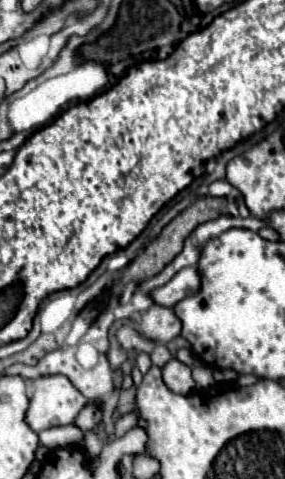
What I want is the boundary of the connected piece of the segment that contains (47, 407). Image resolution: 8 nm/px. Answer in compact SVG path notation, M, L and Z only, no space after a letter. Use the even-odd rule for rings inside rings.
M64 375L40 377L34 381L34 395L26 413L28 425L38 433L42 429L72 425L88 399Z

